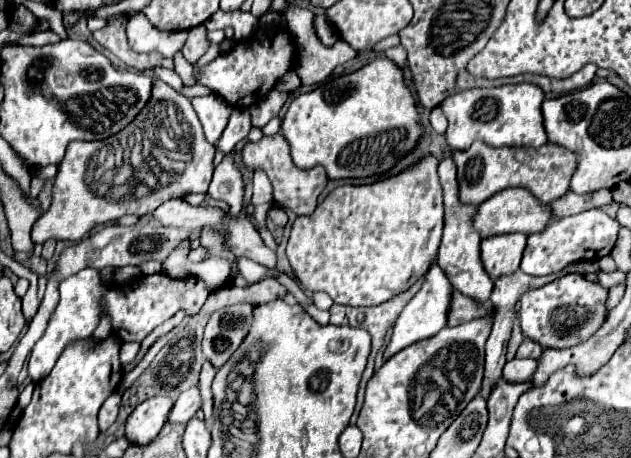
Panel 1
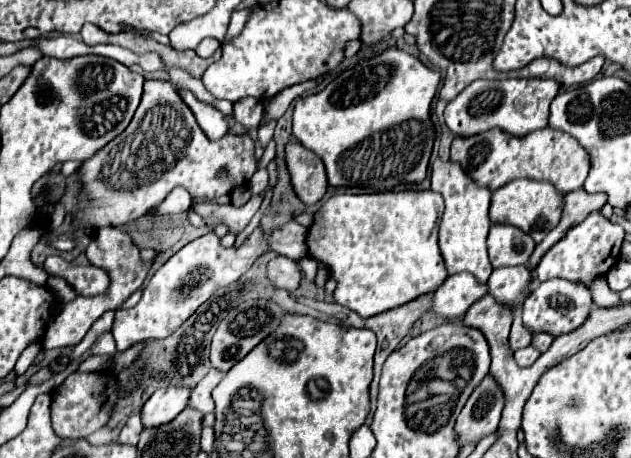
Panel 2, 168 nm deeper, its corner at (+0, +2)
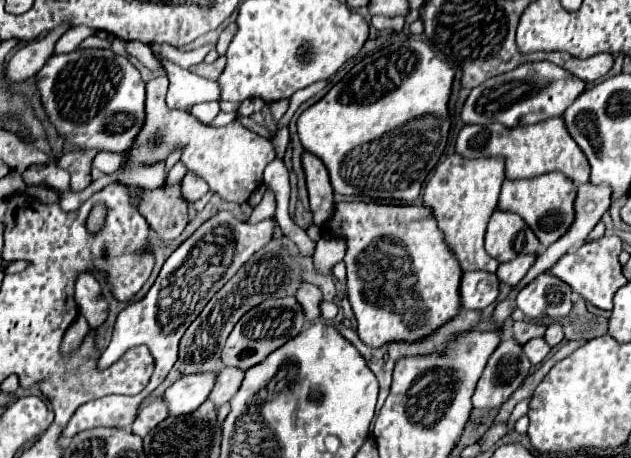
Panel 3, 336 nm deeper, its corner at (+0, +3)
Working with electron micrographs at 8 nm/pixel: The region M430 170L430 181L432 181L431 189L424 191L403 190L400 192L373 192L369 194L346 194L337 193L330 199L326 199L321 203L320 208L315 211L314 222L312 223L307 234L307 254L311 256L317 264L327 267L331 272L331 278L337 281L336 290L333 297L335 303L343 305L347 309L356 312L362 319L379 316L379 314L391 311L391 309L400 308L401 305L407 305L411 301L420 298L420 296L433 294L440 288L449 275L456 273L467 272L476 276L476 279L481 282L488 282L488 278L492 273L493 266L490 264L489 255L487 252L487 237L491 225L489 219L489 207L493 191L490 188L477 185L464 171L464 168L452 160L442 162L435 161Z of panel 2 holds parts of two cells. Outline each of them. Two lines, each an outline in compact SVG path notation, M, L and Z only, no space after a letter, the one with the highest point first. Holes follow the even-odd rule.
M452 160L442 162L435 161L430 170L430 181L432 181L431 191L440 193L444 198L445 210L443 211L442 218L439 221L438 228L438 242L440 252L445 261L445 267L449 275L456 273L467 272L476 276L476 279L481 282L488 282L488 278L492 273L493 266L490 264L489 255L487 252L487 237L491 225L489 219L489 207L491 204L491 197L493 191L490 188L477 185L464 171L464 168Z
M428 190L373 192L369 194L337 193L321 203L307 234L307 254L317 264L327 267L337 281L335 303L356 312L362 319L400 308L420 296L433 294L449 276L438 242L439 221L445 210L440 193Z

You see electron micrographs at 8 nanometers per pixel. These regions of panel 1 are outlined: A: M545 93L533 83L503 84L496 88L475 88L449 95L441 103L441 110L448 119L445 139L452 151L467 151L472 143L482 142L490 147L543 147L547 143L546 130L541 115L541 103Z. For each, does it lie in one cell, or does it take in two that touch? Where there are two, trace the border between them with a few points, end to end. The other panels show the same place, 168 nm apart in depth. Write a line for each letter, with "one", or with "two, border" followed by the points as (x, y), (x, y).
A: one

